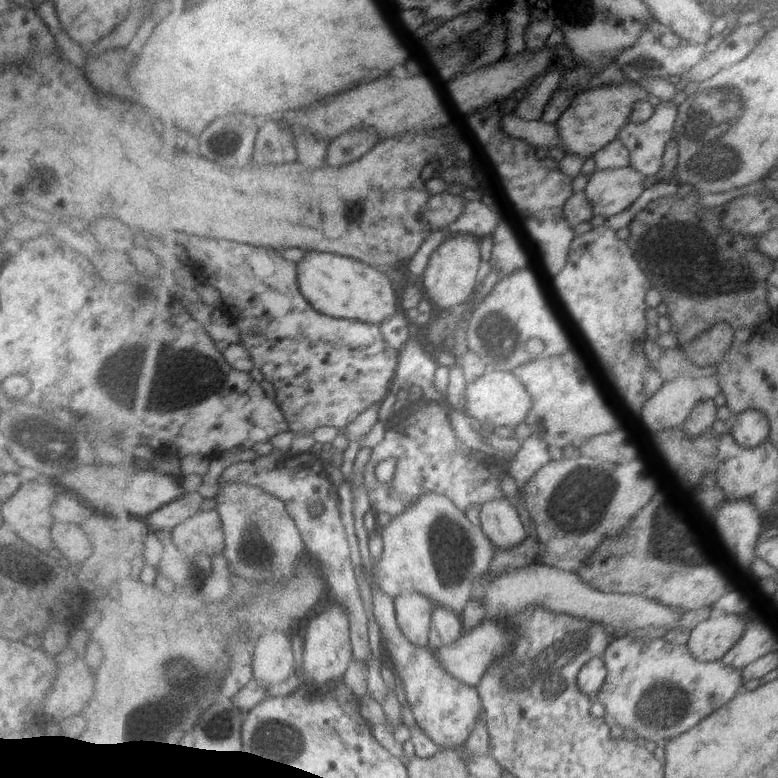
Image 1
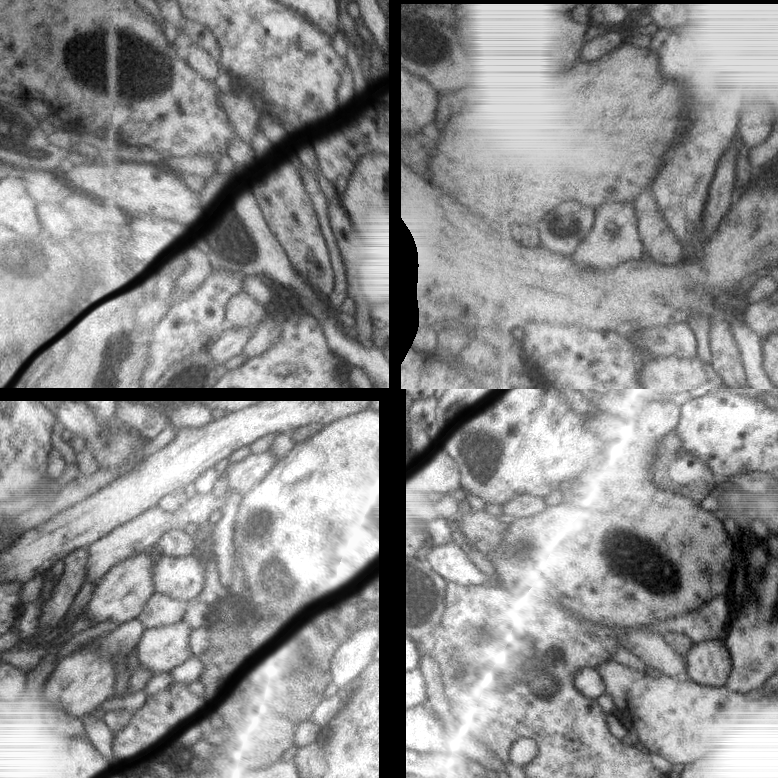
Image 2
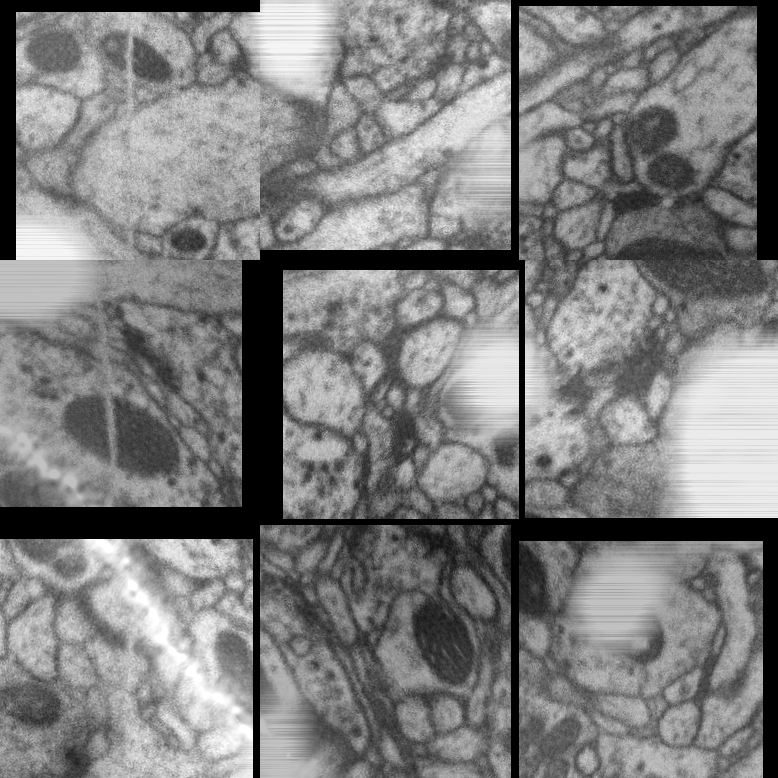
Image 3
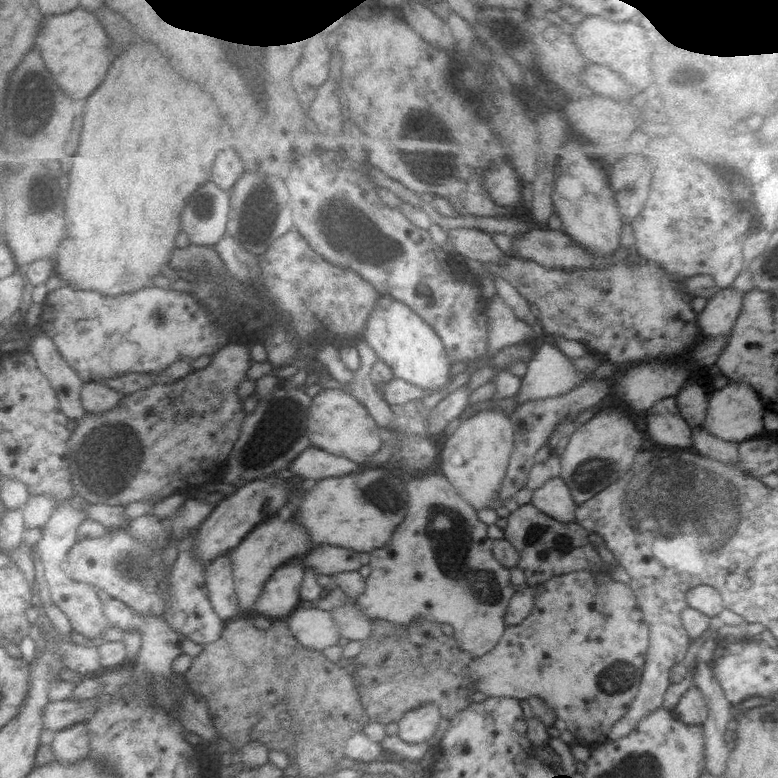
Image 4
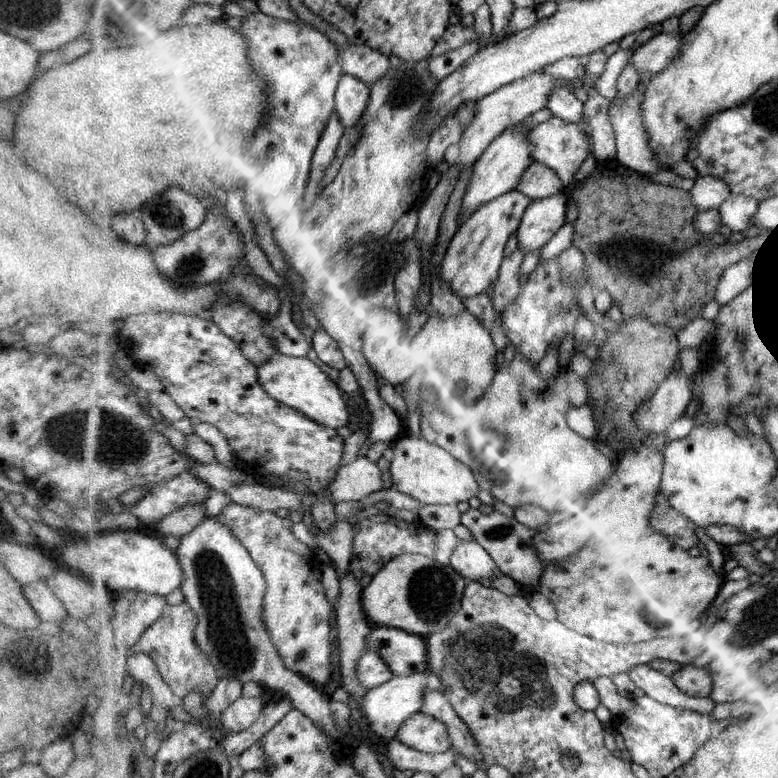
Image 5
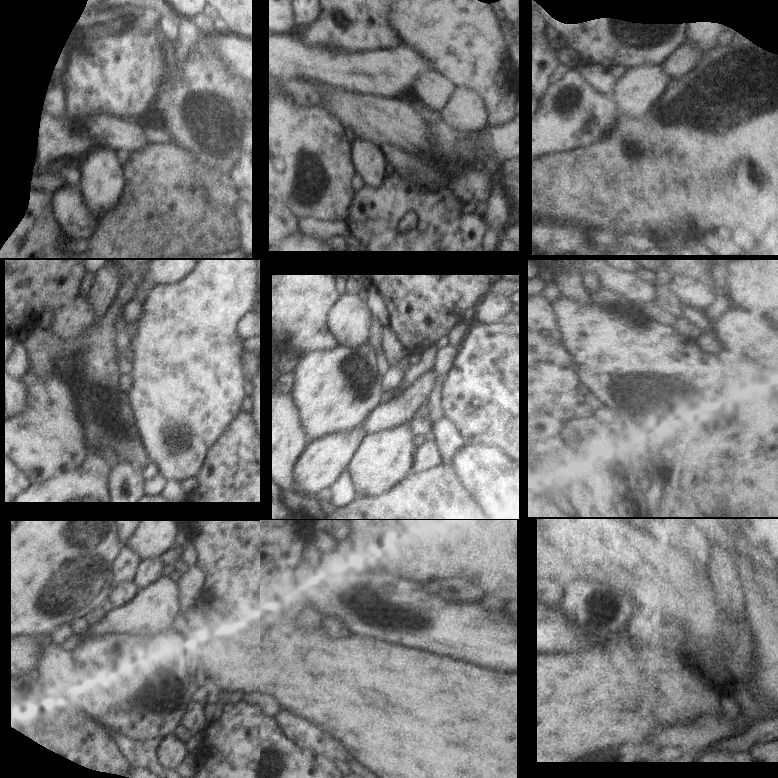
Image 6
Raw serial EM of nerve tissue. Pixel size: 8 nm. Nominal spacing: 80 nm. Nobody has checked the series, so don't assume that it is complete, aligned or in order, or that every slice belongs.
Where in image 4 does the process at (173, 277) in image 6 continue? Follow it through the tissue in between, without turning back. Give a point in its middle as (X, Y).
(417, 727)

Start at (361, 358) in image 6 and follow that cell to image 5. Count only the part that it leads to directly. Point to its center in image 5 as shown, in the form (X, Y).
(450, 362)

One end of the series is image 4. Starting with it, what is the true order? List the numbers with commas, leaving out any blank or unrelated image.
4, 5, 2, 3, 1, 6

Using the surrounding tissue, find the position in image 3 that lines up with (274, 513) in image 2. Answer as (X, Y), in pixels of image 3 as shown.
(670, 118)

